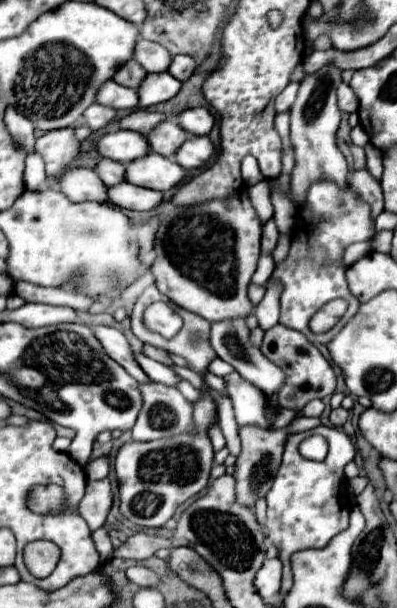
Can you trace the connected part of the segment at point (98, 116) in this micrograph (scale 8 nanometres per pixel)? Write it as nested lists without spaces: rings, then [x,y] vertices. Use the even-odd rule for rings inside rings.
[[[94,103],[92,107],[88,107],[86,111],[84,111],[84,121],[86,121],[86,125],[90,127],[90,129],[102,129],[102,127],[106,127],[110,121],[114,121],[118,117],[118,111],[116,109],[112,109],[112,107],[104,107],[104,105],[98,105],[98,103]]]

